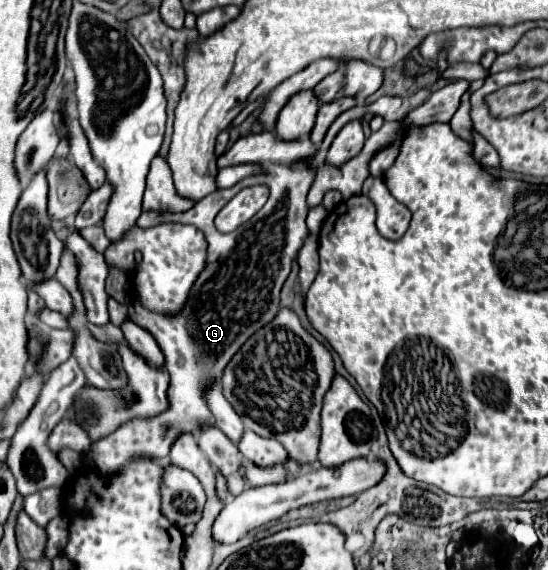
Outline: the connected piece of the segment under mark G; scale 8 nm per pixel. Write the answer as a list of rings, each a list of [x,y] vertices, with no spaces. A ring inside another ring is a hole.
[[[263,164],[265,172],[259,176],[249,176],[241,182],[237,182],[233,188],[225,188],[225,190],[215,190],[213,194],[209,194],[207,198],[199,200],[191,210],[187,210],[185,214],[173,214],[173,212],[157,212],[157,210],[149,210],[143,212],[137,220],[139,226],[153,226],[153,224],[161,224],[161,222],[185,222],[185,224],[193,224],[199,230],[205,232],[205,238],[209,242],[209,254],[207,254],[207,266],[201,272],[201,276],[197,278],[193,290],[191,290],[191,298],[187,302],[187,308],[183,314],[183,320],[179,320],[179,316],[159,316],[155,312],[145,310],[141,304],[137,302],[127,302],[129,306],[129,318],[133,322],[137,322],[141,328],[149,328],[149,334],[153,334],[157,338],[157,344],[161,346],[161,350],[165,352],[165,366],[167,372],[171,376],[171,386],[169,386],[169,402],[171,408],[167,412],[163,412],[161,416],[155,418],[147,418],[147,420],[131,420],[127,424],[123,424],[117,432],[113,432],[111,436],[99,440],[97,444],[93,444],[87,453],[86,462],[101,475],[108,475],[118,471],[121,466],[137,460],[137,458],[149,458],[149,460],[167,460],[169,456],[169,448],[173,444],[173,440],[183,434],[183,432],[193,432],[197,430],[201,424],[211,422],[211,412],[201,396],[203,386],[207,384],[207,380],[217,376],[221,378],[223,368],[227,366],[227,362],[233,358],[233,354],[243,346],[243,342],[257,332],[261,326],[265,326],[267,322],[273,320],[273,316],[279,312],[279,292],[283,282],[287,280],[289,272],[291,272],[291,262],[297,258],[299,250],[303,248],[305,240],[309,238],[309,228],[305,224],[307,218],[307,192],[313,184],[313,176],[315,170],[313,166],[305,166],[305,164],[295,164],[295,166],[275,166],[275,164]],[[255,184],[265,184],[269,186],[271,194],[267,204],[249,220],[245,222],[237,232],[233,230],[231,234],[219,234],[219,230],[215,228],[213,220],[217,216],[217,212],[243,188],[247,186],[255,186]]]

